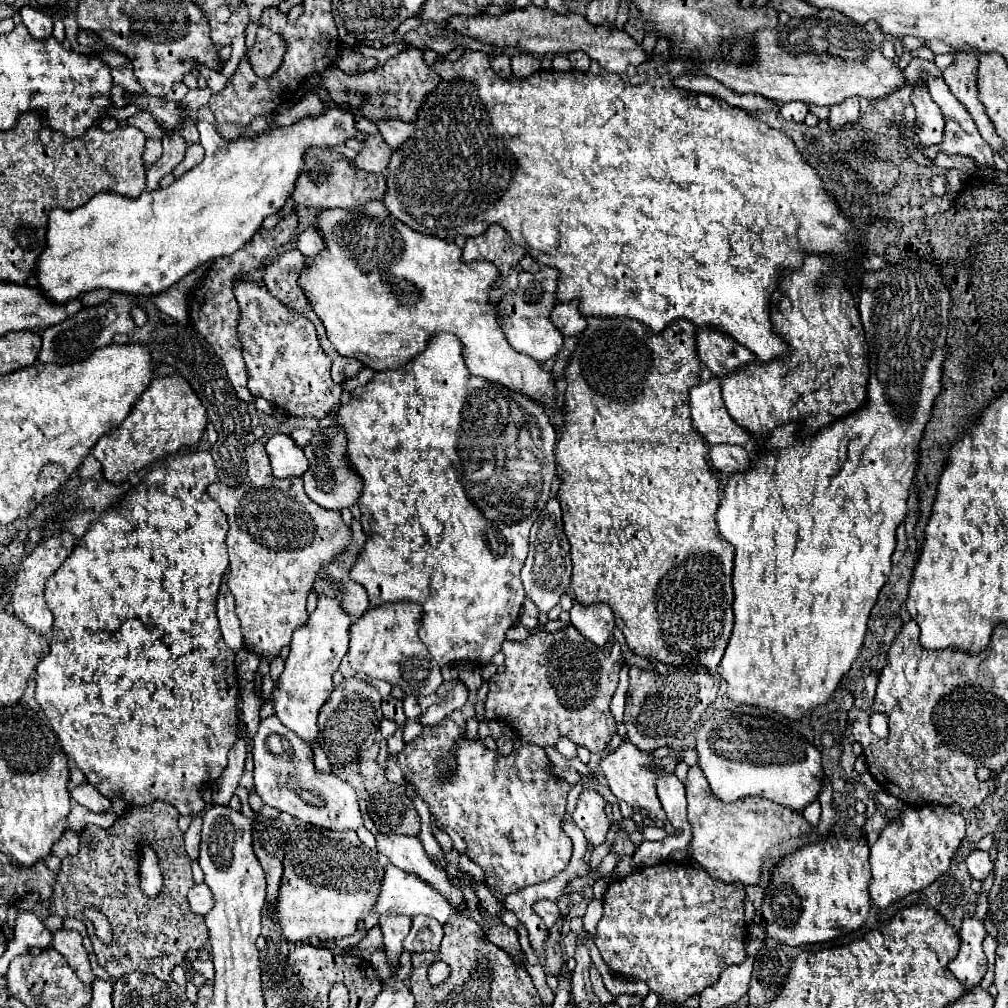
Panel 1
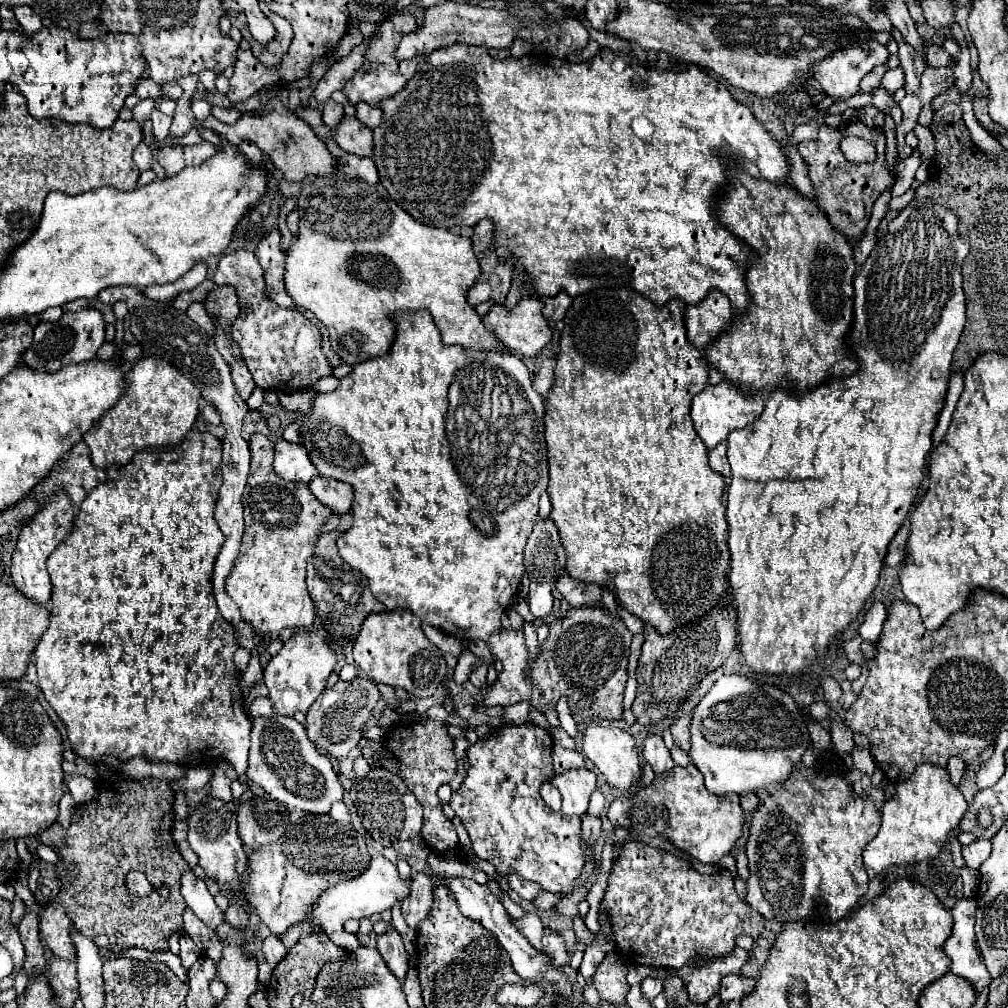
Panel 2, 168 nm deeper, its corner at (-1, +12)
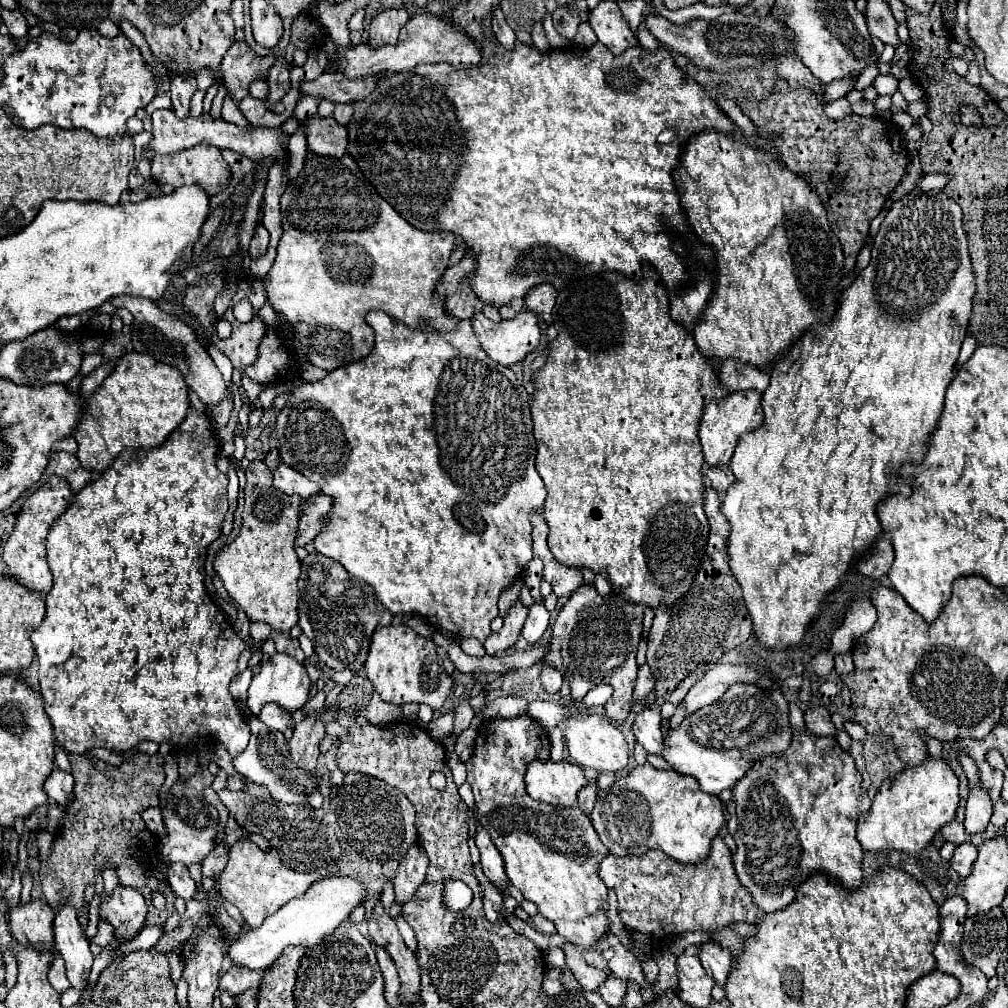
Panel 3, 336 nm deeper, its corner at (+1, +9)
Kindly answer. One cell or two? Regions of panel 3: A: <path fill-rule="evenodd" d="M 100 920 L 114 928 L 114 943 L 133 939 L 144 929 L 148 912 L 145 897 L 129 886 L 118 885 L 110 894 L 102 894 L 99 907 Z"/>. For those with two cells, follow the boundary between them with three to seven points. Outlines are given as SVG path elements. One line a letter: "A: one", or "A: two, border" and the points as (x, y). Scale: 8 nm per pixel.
A: one

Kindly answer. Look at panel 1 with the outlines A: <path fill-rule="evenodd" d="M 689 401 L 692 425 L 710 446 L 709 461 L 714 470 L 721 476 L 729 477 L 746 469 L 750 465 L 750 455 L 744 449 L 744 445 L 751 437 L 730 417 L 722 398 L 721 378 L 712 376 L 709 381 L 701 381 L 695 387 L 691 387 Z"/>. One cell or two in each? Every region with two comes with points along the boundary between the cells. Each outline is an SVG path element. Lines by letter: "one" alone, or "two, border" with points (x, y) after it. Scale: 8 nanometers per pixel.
A: two, border (710, 446), (718, 443), (728, 443), (739, 444), (743, 447)

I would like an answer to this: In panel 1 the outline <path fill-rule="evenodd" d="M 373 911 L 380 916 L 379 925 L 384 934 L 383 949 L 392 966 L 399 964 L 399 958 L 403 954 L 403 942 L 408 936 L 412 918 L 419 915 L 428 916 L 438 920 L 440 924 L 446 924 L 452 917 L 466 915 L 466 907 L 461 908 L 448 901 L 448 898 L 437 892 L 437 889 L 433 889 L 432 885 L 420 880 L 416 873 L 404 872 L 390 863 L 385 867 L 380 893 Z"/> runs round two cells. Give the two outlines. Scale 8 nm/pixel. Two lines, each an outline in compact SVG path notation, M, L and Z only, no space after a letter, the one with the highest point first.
M390 863L385 867L380 893L377 896L373 911L379 916L384 916L384 914L403 914L410 918L419 915L428 916L432 917L433 920L438 920L440 924L446 924L452 917L466 915L466 907L461 908L459 905L448 901L448 898L437 892L437 889L433 889L432 885L420 880L416 873L404 872L403 869Z
M384 914L380 916L379 925L382 929L383 949L390 965L397 966L403 954L403 942L411 928L412 918L403 914Z

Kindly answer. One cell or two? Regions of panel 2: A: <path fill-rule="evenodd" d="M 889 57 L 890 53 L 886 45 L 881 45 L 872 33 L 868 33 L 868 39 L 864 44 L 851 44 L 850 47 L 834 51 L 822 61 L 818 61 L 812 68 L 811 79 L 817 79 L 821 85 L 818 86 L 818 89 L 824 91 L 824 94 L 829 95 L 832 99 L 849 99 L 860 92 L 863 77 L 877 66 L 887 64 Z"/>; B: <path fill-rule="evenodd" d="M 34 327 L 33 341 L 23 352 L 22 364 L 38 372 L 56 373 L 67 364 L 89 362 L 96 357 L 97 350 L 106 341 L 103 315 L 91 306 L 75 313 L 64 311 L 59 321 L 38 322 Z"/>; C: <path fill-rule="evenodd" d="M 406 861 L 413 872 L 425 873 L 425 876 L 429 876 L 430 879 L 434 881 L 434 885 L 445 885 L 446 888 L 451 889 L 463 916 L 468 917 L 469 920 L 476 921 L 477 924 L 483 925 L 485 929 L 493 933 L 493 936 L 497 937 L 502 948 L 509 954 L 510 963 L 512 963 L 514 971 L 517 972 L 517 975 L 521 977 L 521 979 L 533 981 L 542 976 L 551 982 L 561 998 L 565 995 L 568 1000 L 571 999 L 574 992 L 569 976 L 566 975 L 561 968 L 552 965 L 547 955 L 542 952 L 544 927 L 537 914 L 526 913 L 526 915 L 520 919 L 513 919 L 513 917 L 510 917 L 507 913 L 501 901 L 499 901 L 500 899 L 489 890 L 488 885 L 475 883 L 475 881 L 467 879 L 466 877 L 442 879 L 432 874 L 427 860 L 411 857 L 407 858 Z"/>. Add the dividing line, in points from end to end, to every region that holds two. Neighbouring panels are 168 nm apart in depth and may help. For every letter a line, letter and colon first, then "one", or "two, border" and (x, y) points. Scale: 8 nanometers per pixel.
A: one
B: one
C: two, border (509, 915), (508, 918), (514, 928), (535, 948), (541, 951)

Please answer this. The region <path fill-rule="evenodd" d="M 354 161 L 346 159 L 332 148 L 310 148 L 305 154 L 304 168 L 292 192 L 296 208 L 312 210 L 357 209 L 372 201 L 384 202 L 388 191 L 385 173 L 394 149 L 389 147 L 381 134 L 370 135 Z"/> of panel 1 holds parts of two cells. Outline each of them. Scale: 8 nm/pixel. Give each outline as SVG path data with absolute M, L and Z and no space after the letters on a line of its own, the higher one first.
M381 134L370 135L364 141L363 146L363 149L353 161L356 168L367 173L385 174L394 149L387 145Z
M310 148L305 154L304 168L292 192L296 208L312 210L357 209L372 201L384 202L388 191L385 174L367 173L356 168L356 164L346 159L332 148Z

